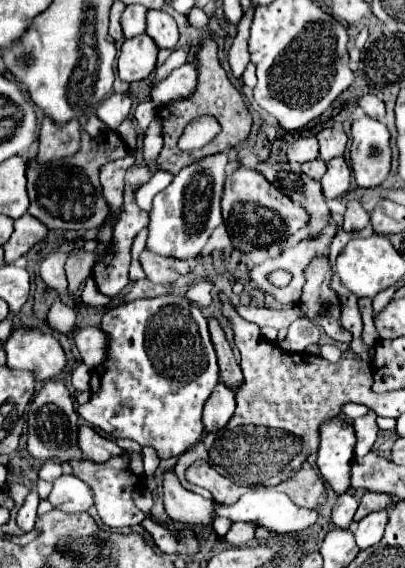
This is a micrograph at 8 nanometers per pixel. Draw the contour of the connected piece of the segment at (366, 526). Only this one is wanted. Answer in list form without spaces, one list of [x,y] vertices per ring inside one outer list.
[[[374,511],[372,515],[366,515],[366,517],[358,523],[358,527],[354,529],[356,545],[358,545],[360,549],[366,549],[366,547],[376,545],[376,543],[382,539],[382,535],[384,535],[386,521],[388,521],[386,511]]]

